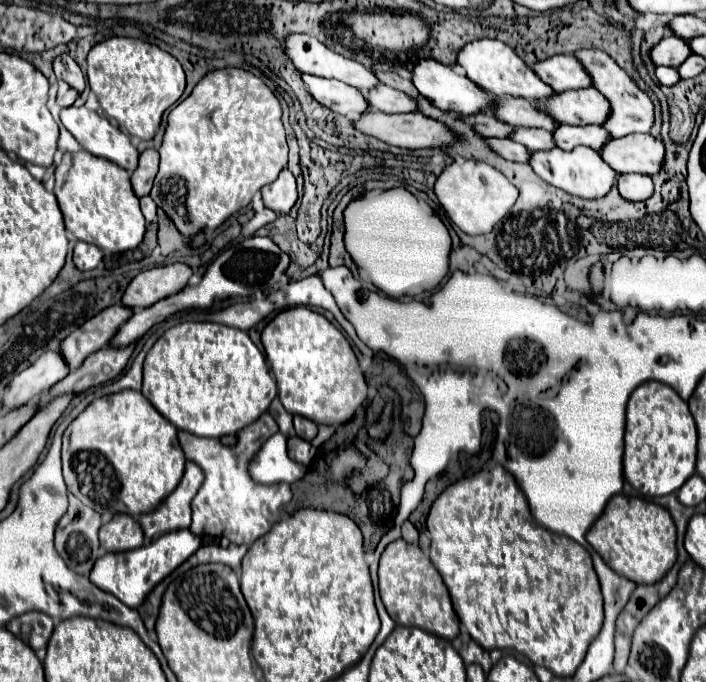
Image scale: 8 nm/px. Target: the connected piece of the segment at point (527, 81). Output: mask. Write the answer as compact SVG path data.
M475 40L463 46L459 52L457 64L465 70L465 74L475 82L481 84L493 98L525 98L525 100L545 100L553 96L553 88L545 84L507 44L499 40Z

